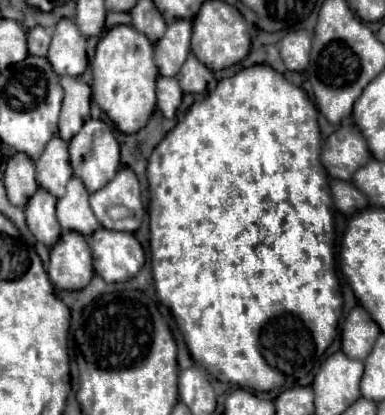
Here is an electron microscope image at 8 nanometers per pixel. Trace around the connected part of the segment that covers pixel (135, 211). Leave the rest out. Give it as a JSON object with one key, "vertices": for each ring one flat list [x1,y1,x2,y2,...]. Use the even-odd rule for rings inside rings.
{"vertices":[[122,167,116,179,92,195,92,211,110,231,136,231,144,217,140,183,132,169]]}

